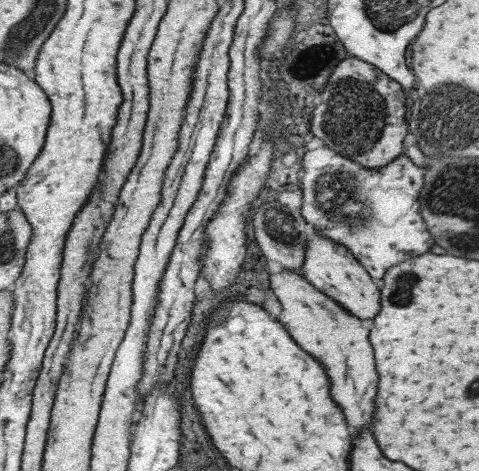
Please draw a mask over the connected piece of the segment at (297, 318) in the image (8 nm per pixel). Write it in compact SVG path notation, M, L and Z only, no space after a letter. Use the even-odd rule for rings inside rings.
M282 269L281 272L270 273L269 279L270 286L282 306L282 312L279 316L280 323L286 325L290 337L298 346L301 346L302 350L306 350L320 364L323 364L331 380L330 396L342 406L342 410L348 418L346 422L350 426L354 426L356 432L362 426L370 426L370 422L372 422L370 418L372 418L372 412L374 412L374 396L376 396L378 374L376 374L376 366L374 366L374 350L368 342L368 328L363 328L362 321L357 316L351 315L351 312L343 309L343 306L319 291L305 275Z

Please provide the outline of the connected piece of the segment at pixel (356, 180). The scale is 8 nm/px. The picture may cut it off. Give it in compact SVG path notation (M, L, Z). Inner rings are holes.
M323 146L307 150L300 158L298 166L303 167L301 184L303 185L302 216L315 228L316 233L334 239L342 244L368 271L374 281L380 283L388 268L396 266L414 256L426 254L436 240L428 232L426 221L421 215L421 188L424 184L424 171L412 163L404 152L386 166L366 168L349 157Z

